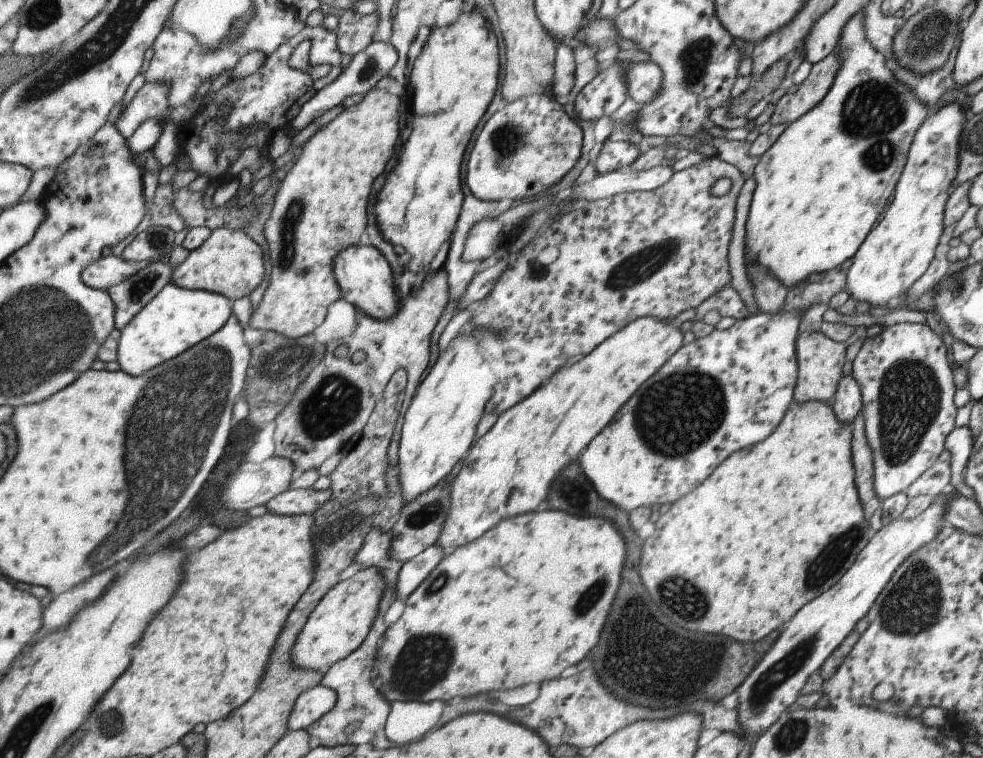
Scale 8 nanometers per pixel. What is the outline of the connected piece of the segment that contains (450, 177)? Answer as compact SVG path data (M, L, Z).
M475 7L470 12L460 14L460 18L452 22L452 26L432 27L427 42L414 61L412 72L408 76L413 91L410 111L413 116L410 128L412 134L404 144L396 168L388 174L386 184L378 192L376 202L376 220L384 240L394 246L402 246L410 254L404 259L404 266L414 274L424 273L429 268L432 258L438 254L442 244L450 240L456 228L462 208L460 166L472 133L480 124L480 118L484 116L499 88L502 67L503 45L499 44L496 32L492 30L486 16L480 14L480 10Z

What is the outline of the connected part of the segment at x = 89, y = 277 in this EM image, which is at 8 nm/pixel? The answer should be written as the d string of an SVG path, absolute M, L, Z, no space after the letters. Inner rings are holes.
M115 255L101 257L82 272L82 282L87 287L107 291L144 270L148 263L149 261L129 261Z

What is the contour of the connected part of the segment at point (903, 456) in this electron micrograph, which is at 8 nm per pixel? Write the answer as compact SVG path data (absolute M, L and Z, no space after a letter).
M902 322L867 338L853 360L852 375L862 392L864 427L868 446L872 450L874 488L883 501L907 488L926 472L936 461L948 434L956 428L957 408L954 404L956 385L950 367L950 351L933 326Z

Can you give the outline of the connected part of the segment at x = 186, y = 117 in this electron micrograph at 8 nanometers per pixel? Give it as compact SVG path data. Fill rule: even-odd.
M146 82L134 96L124 112L120 113L114 126L128 140L142 122L148 118L170 119L178 127L190 121L194 112L186 112L184 104L176 108L168 108L170 86L162 82Z

